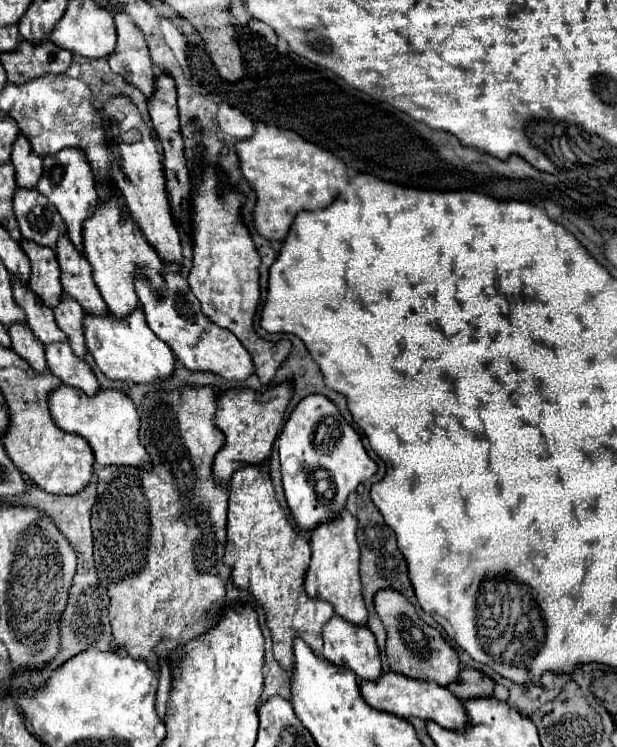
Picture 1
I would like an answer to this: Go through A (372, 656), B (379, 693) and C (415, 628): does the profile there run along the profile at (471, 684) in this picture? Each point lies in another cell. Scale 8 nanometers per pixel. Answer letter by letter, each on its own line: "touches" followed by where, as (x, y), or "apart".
A: apart
B: touches (455, 695)
C: touches (457, 677)

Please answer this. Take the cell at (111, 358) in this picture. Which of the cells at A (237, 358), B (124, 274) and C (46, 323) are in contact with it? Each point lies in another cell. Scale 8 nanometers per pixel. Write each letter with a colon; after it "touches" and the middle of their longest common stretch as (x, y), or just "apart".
A: touches (157, 335)
B: touches (125, 317)
C: apart

